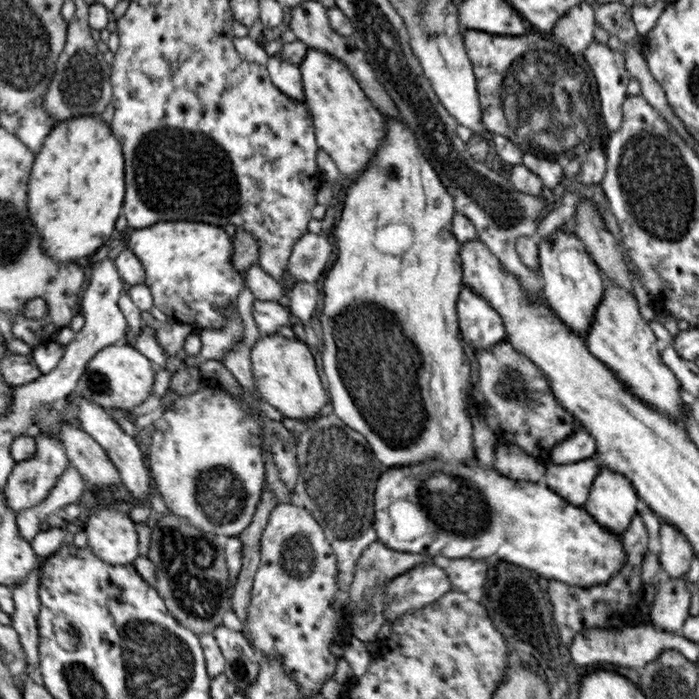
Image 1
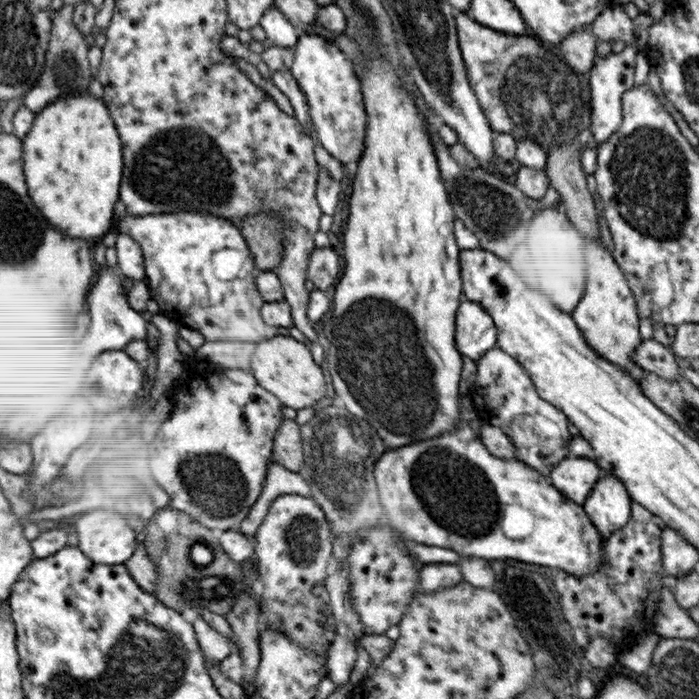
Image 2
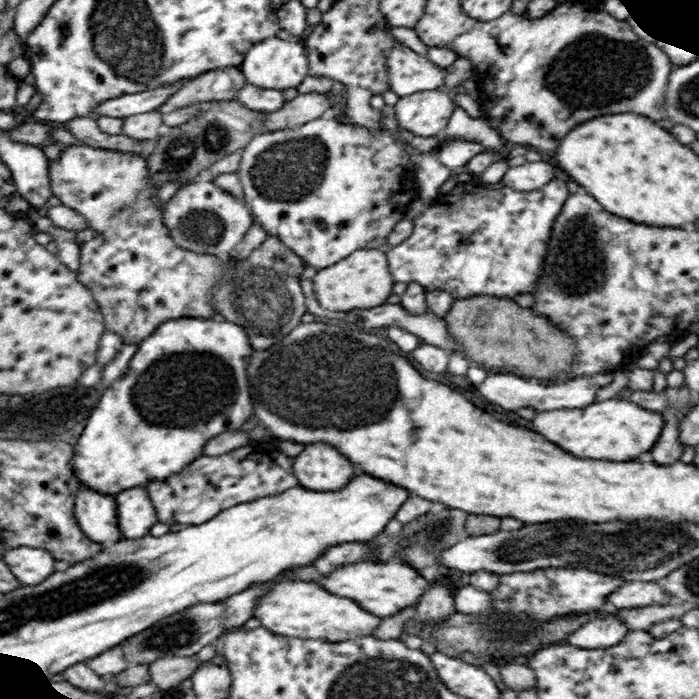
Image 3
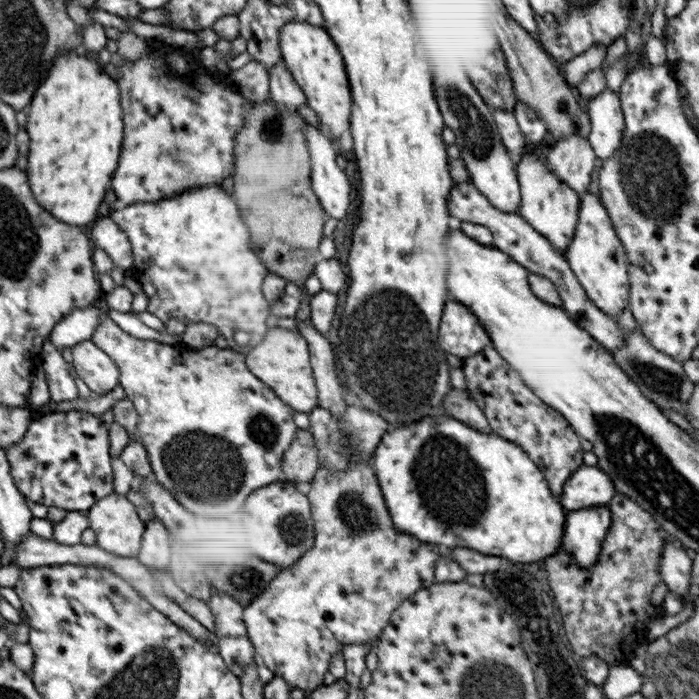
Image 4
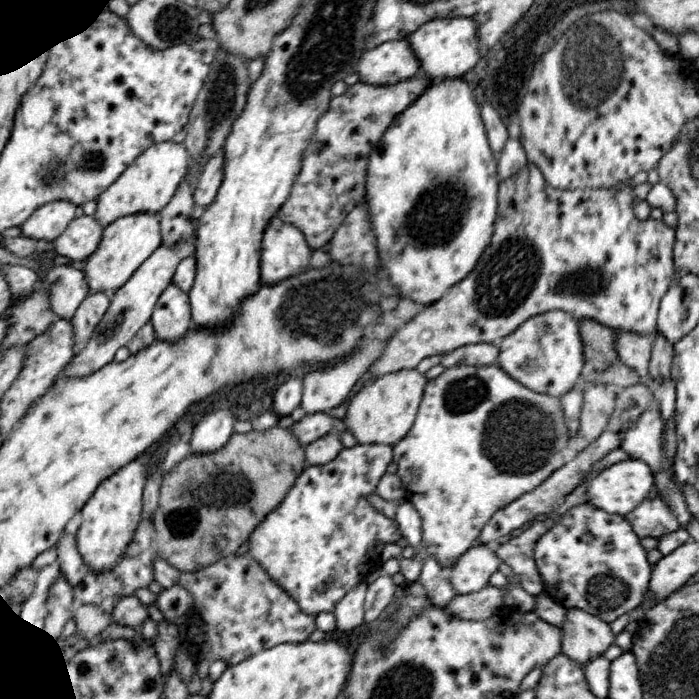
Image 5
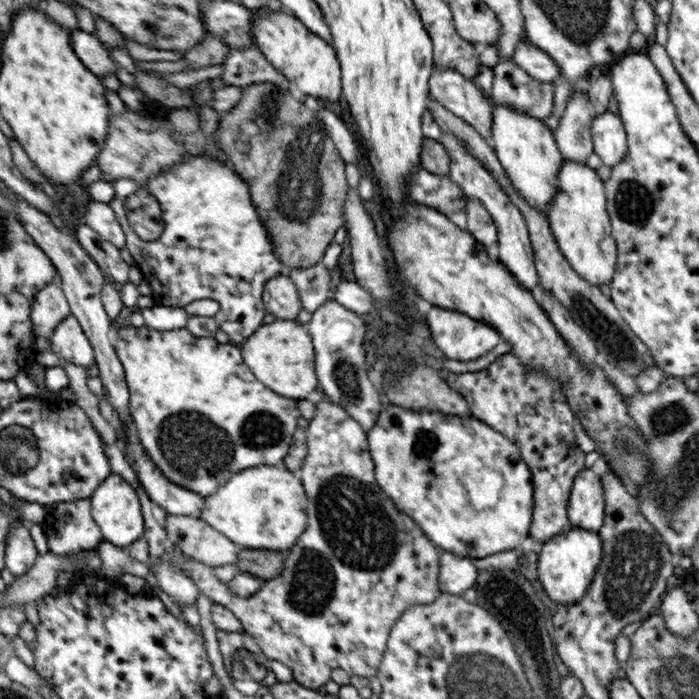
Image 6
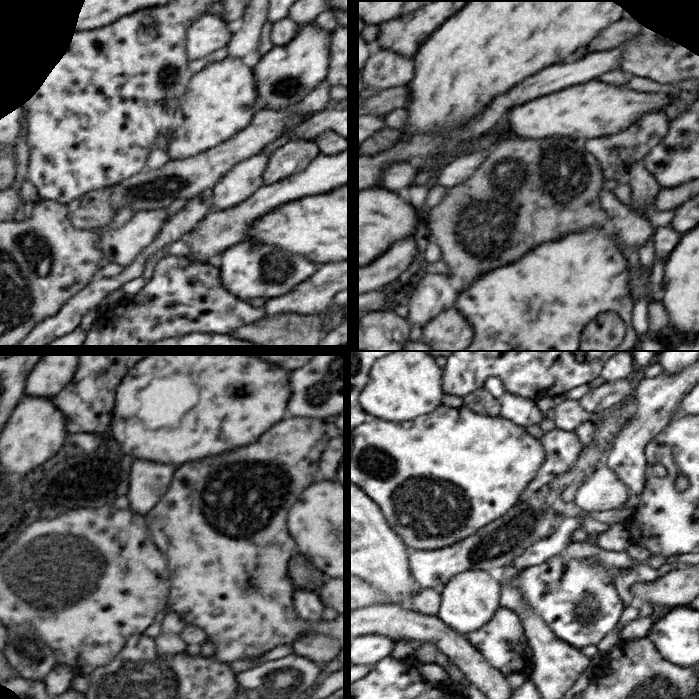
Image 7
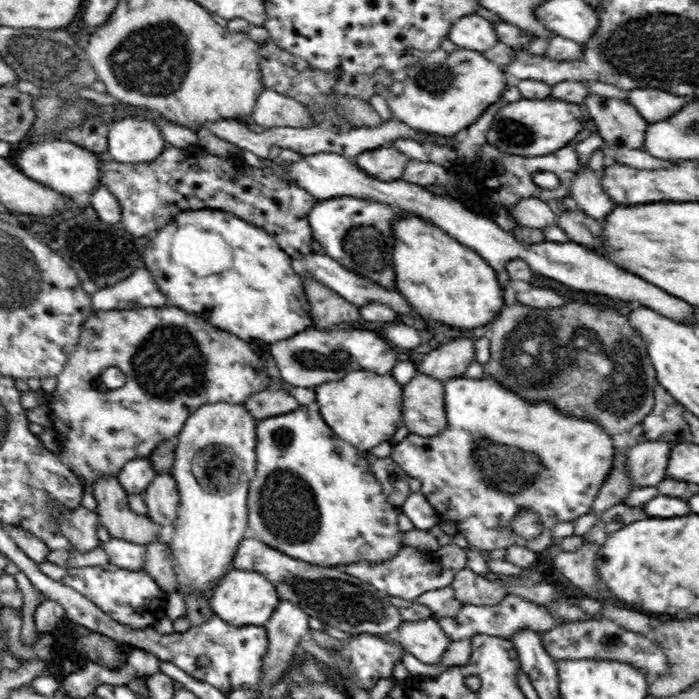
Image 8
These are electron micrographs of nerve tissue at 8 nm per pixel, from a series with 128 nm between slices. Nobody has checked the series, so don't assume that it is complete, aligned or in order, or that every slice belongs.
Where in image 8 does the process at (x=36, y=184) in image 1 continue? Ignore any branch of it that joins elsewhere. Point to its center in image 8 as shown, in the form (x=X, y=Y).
(x=680, y=564)

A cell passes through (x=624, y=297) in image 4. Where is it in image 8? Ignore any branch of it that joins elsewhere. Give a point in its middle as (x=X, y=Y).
(x=445, y=92)

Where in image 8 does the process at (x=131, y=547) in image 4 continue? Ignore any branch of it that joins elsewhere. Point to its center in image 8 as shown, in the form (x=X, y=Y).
(x=241, y=597)

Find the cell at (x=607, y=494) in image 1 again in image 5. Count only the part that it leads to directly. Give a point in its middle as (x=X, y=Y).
(x=450, y=46)

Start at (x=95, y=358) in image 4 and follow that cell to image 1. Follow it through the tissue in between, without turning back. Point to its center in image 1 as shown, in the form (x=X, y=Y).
(x=117, y=378)

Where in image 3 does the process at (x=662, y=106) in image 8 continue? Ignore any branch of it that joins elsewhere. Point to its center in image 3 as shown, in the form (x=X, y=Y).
(x=603, y=631)

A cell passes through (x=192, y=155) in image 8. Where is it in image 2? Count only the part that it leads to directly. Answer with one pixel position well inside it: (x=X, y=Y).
(x=504, y=395)

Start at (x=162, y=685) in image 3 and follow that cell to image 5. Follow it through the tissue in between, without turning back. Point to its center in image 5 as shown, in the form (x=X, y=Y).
(x=259, y=9)

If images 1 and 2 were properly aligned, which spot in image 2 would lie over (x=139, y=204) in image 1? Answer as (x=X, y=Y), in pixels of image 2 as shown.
(x=139, y=199)

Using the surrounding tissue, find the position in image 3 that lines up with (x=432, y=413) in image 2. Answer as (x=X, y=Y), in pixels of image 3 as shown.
(x=263, y=401)

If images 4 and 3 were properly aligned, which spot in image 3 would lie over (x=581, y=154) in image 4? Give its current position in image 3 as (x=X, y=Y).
(x=439, y=639)

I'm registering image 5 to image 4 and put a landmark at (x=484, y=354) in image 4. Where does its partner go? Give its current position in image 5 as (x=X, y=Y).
(x=293, y=219)

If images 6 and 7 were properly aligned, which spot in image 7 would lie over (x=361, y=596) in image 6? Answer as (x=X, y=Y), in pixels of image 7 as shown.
(x=215, y=556)

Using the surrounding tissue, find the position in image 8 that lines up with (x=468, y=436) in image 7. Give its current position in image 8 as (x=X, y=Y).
(x=365, y=495)

